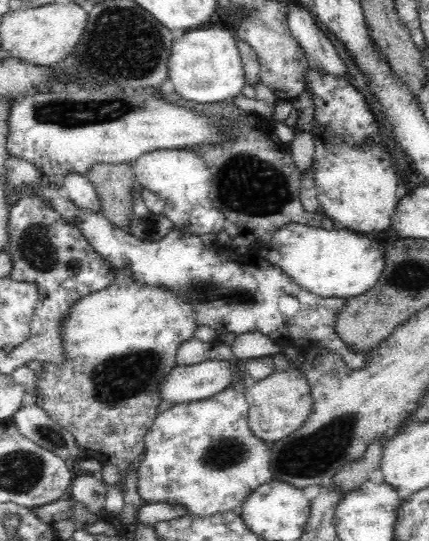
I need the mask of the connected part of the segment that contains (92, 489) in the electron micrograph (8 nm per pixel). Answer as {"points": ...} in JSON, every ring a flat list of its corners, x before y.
{"points":[[93,473,75,476,69,487,69,495,79,504,85,504,91,512,101,512,106,506,107,484]]}

